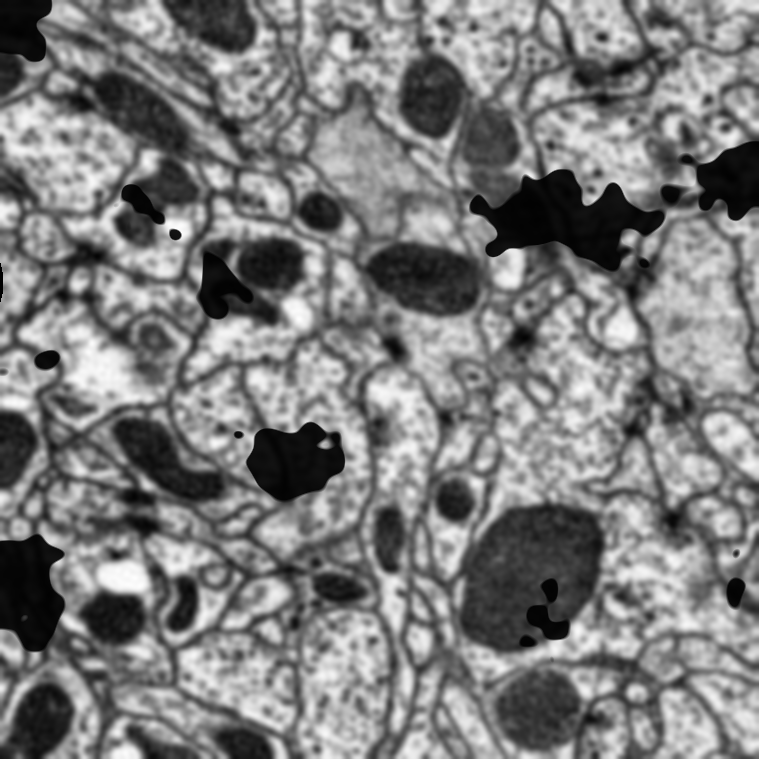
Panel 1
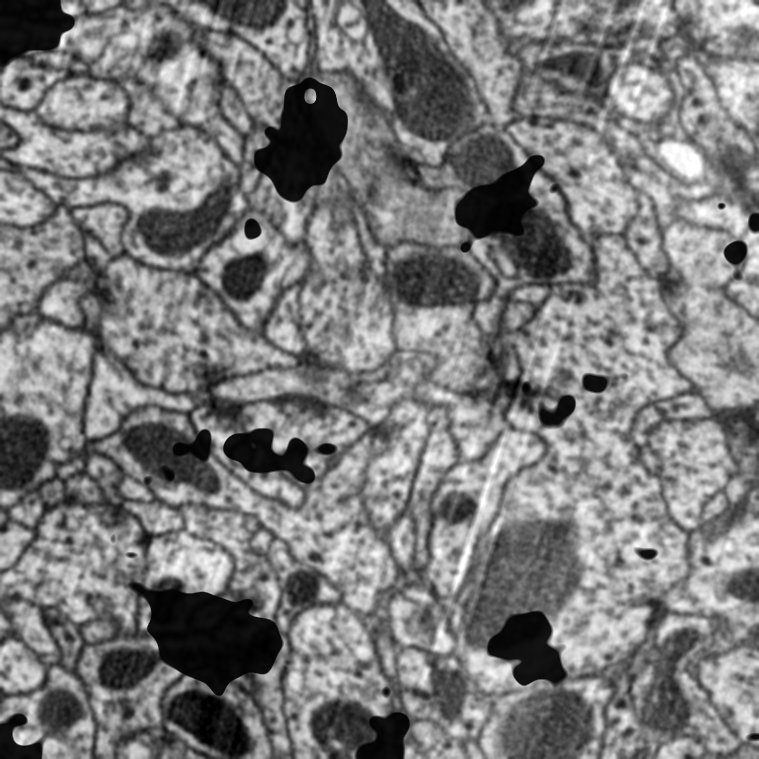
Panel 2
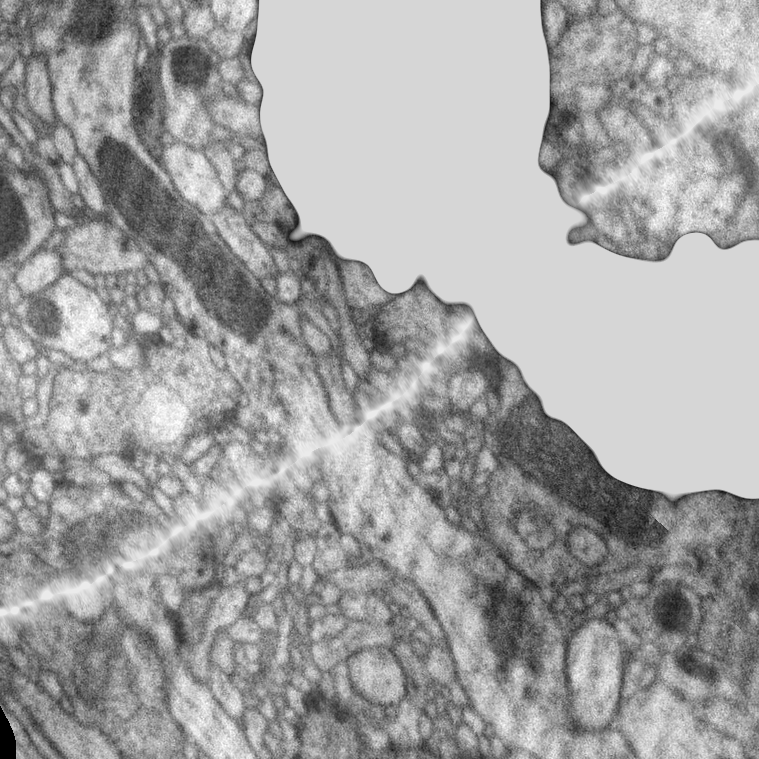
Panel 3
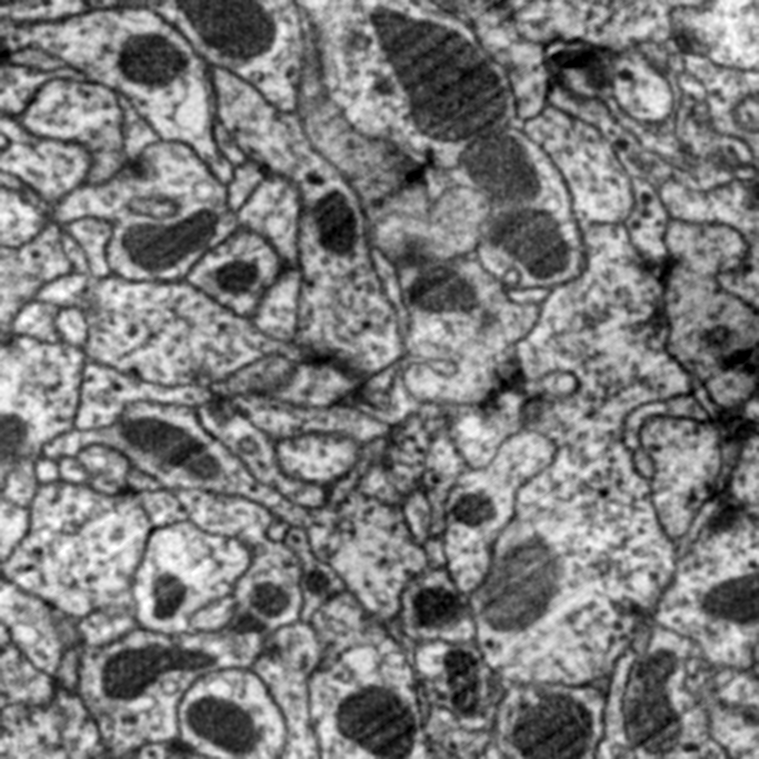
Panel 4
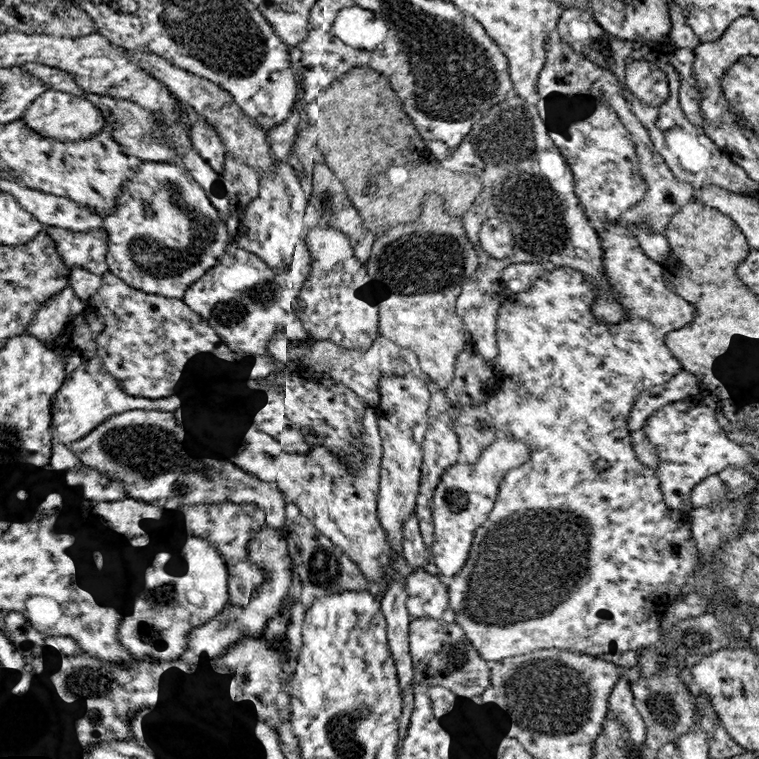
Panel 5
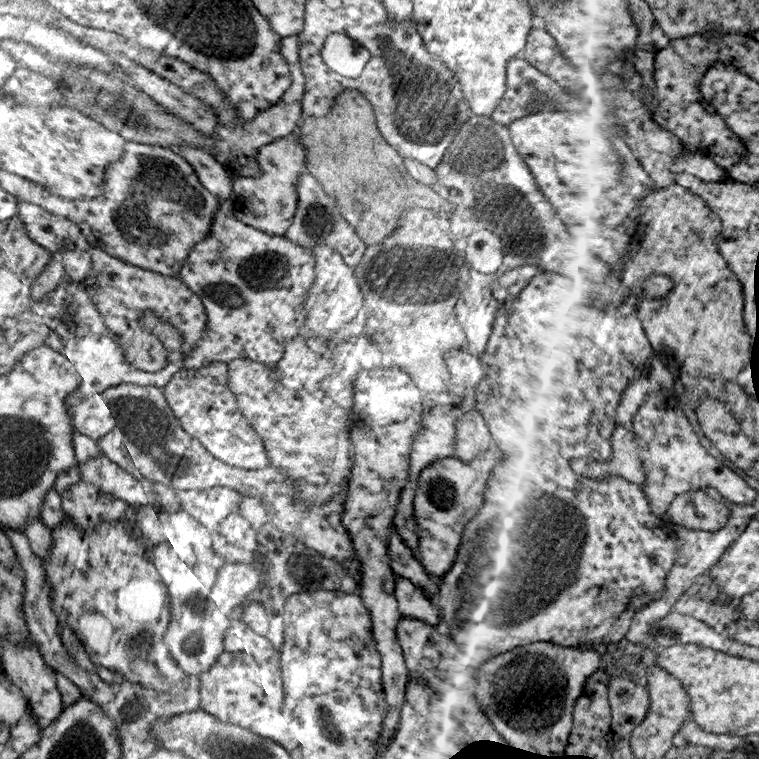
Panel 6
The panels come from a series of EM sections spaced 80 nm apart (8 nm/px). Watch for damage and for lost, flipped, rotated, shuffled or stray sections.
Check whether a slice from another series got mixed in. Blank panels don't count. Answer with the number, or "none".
3

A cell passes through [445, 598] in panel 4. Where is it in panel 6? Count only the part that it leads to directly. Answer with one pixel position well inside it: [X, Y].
[414, 602]

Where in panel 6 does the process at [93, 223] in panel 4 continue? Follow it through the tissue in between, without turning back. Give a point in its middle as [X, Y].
[55, 233]

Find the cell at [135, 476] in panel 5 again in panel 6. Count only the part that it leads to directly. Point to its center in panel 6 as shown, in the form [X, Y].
[140, 419]

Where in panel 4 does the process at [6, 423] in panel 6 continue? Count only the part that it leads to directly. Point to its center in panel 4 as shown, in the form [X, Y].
[2, 396]

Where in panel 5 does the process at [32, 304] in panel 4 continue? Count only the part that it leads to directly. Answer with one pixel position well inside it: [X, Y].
[51, 320]

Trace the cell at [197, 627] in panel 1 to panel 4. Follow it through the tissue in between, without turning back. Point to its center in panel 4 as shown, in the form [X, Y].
[184, 569]

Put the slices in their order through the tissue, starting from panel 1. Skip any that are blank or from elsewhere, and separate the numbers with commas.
1, 6, 5, 2, 4

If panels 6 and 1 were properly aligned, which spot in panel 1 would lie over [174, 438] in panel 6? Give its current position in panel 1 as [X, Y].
[191, 458]

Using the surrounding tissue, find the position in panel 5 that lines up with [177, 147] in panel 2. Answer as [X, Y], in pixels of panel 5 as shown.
[162, 181]

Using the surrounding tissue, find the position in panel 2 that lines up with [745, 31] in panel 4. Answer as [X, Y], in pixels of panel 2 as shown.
[754, 26]

